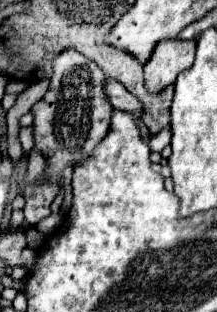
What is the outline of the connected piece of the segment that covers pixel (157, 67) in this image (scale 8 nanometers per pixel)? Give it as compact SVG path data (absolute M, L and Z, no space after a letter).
M171 38L163 40L153 48L151 58L145 64L145 78L149 90L163 90L175 84L179 72L187 70L195 56L195 42Z

